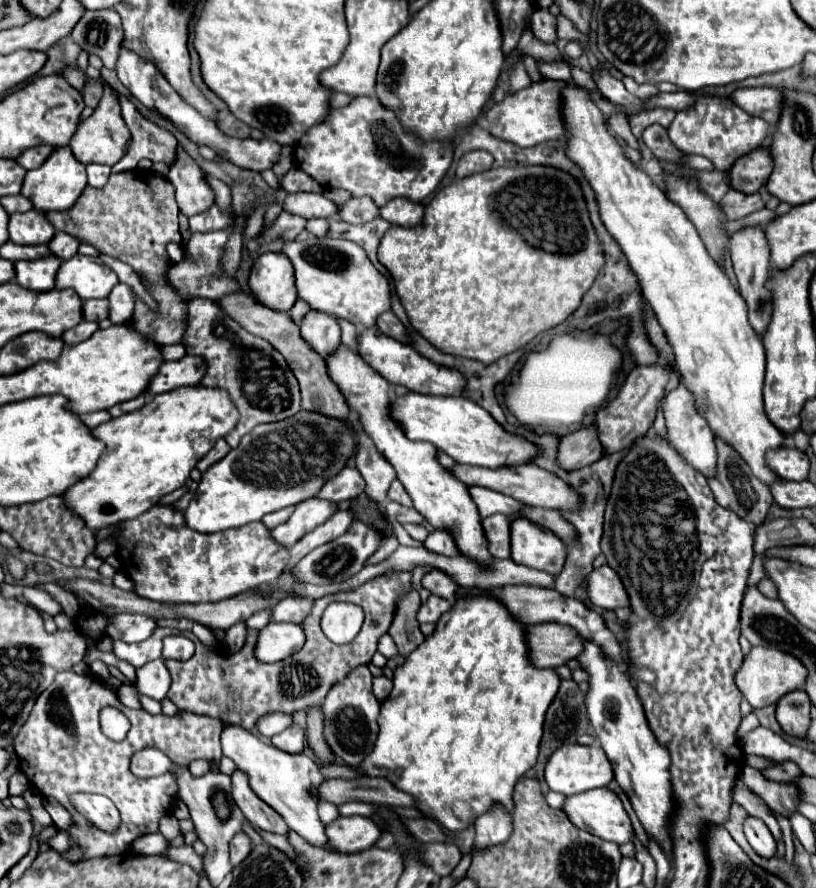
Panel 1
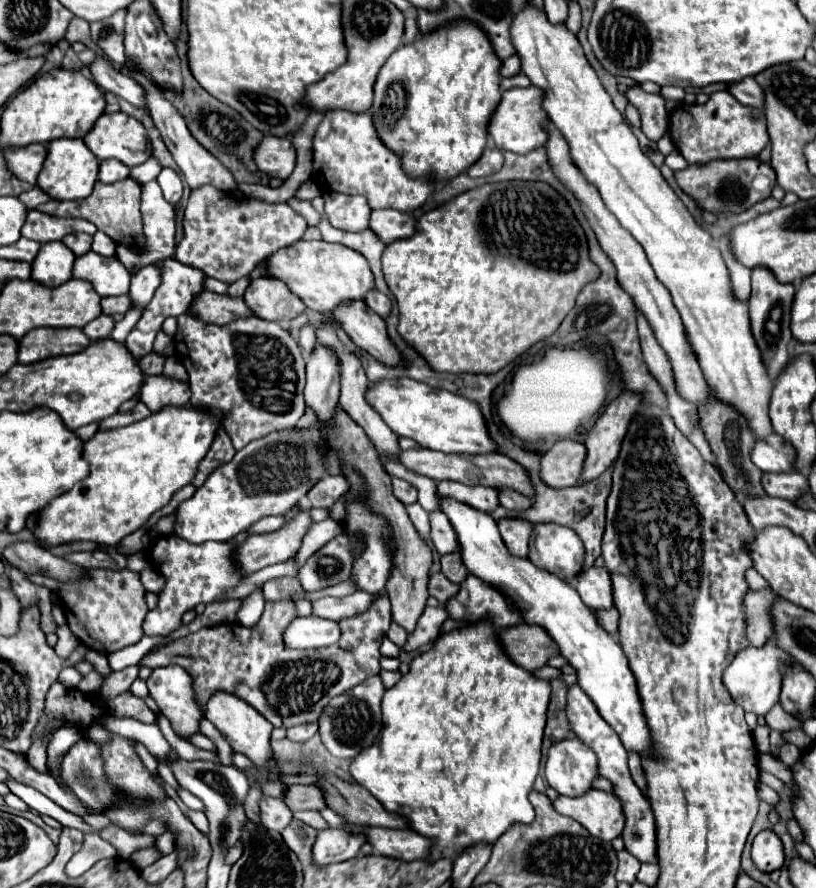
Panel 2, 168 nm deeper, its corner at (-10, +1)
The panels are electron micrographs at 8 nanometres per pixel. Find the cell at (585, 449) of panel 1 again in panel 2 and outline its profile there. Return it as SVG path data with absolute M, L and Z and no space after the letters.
M559 440L545 452L541 460L541 480L551 488L563 488L577 484L583 462L587 458L587 448L575 440Z

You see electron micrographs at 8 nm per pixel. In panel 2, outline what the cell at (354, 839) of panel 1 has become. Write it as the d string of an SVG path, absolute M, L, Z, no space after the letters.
M337 828L321 830L313 850L315 864L345 862L349 858L355 858L365 842L367 842L367 836L363 832L337 830Z

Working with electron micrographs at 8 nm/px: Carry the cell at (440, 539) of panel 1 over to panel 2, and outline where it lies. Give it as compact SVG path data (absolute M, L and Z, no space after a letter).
M451 552L451 554L443 554L441 556L441 572L451 580L451 582L463 582L467 578L467 568L463 566L461 554L459 552Z

